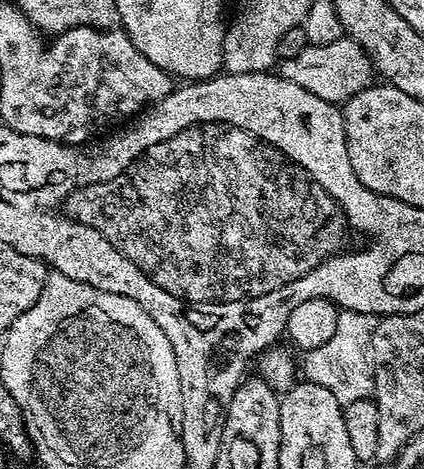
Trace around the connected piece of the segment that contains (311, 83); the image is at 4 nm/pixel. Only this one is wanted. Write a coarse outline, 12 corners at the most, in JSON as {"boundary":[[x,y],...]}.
{"boundary":[[347,35],[309,44],[278,73],[330,103],[374,81],[372,60]]}

